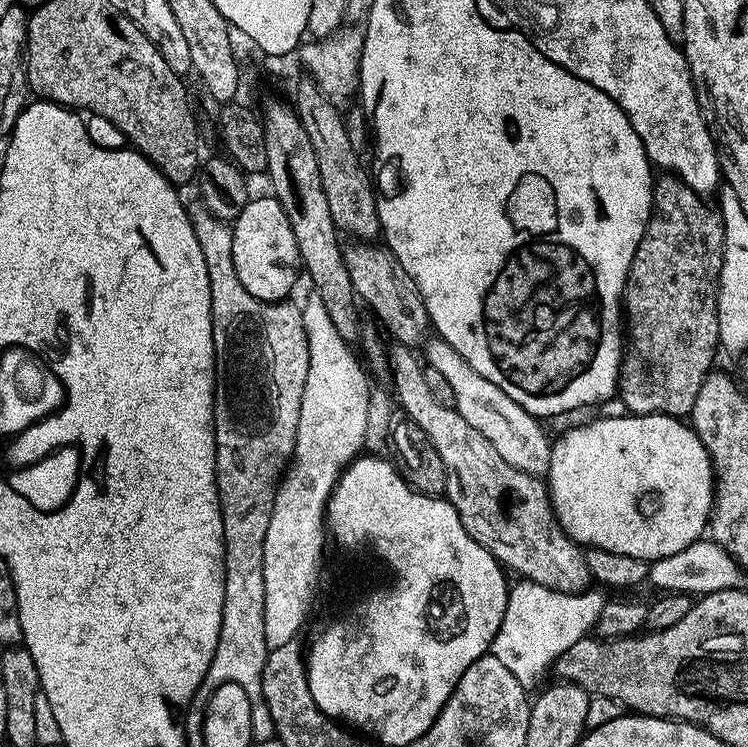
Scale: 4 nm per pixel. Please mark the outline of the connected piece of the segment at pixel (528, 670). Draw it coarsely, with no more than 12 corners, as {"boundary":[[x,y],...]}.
{"boundary":[[523,578],[490,654],[531,688],[606,598]]}

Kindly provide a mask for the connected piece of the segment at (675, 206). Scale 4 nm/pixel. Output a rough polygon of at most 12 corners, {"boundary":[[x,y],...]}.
{"boundary":[[671,174],[624,283],[618,400],[687,417],[718,353],[724,221]]}

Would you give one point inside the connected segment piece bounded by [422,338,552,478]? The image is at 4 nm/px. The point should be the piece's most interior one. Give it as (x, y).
(516, 434)

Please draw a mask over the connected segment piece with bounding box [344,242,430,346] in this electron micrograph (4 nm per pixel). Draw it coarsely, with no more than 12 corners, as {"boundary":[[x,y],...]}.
{"boundary":[[352,242],[357,297],[397,344],[429,339],[428,311],[386,246]]}

